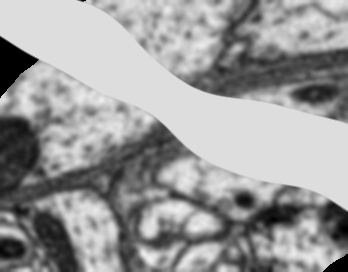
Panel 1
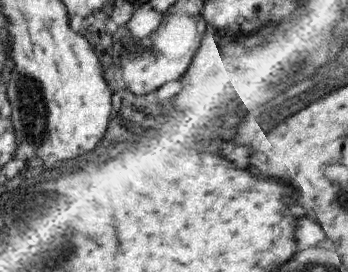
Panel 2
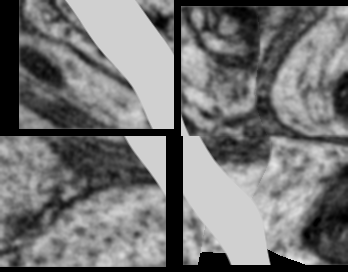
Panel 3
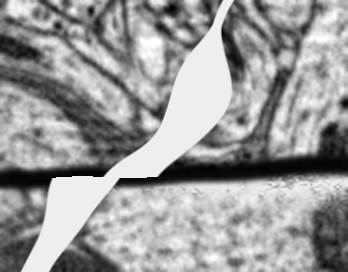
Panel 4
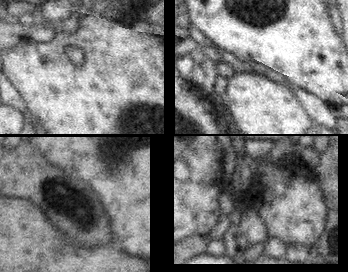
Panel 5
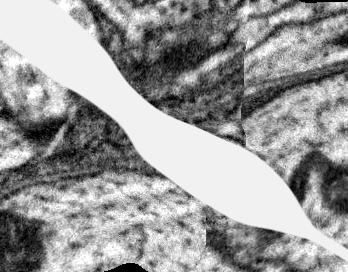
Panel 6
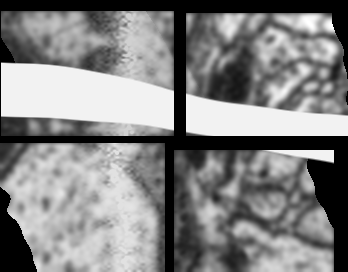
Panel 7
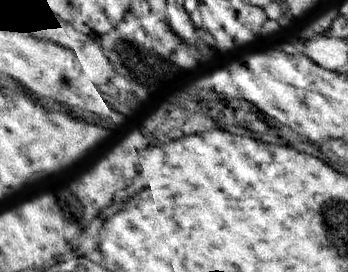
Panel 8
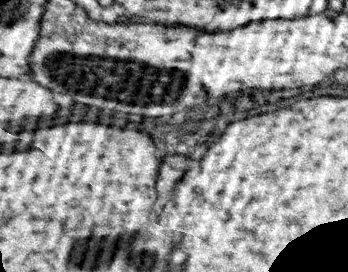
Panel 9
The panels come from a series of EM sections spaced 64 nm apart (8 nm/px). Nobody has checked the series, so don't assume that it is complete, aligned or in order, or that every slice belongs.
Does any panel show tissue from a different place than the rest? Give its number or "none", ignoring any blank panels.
5

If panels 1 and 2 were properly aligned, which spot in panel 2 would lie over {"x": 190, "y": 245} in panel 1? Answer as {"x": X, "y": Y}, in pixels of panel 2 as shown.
{"x": 150, "y": 35}

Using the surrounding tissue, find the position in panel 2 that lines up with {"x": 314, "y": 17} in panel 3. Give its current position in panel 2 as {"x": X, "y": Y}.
{"x": 77, "y": 26}

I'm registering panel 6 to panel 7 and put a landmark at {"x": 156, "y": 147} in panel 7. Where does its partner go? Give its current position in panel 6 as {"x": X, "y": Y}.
{"x": 209, "y": 115}

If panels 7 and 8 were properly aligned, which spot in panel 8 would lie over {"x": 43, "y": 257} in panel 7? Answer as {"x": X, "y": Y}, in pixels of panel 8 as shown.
{"x": 194, "y": 246}

